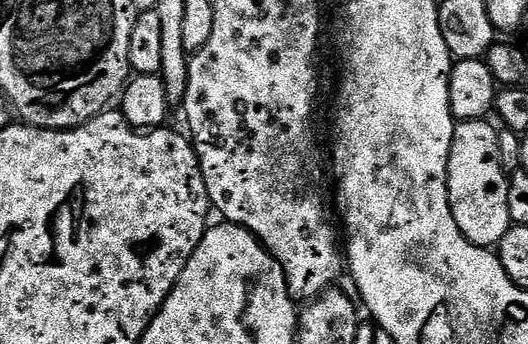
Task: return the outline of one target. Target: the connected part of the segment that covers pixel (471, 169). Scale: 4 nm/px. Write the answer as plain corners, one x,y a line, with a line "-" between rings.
481,119
457,124
448,160
448,194
462,235
476,245
496,247
512,226
512,220
506,203
509,174
504,173
504,165
500,162
500,137
490,122

